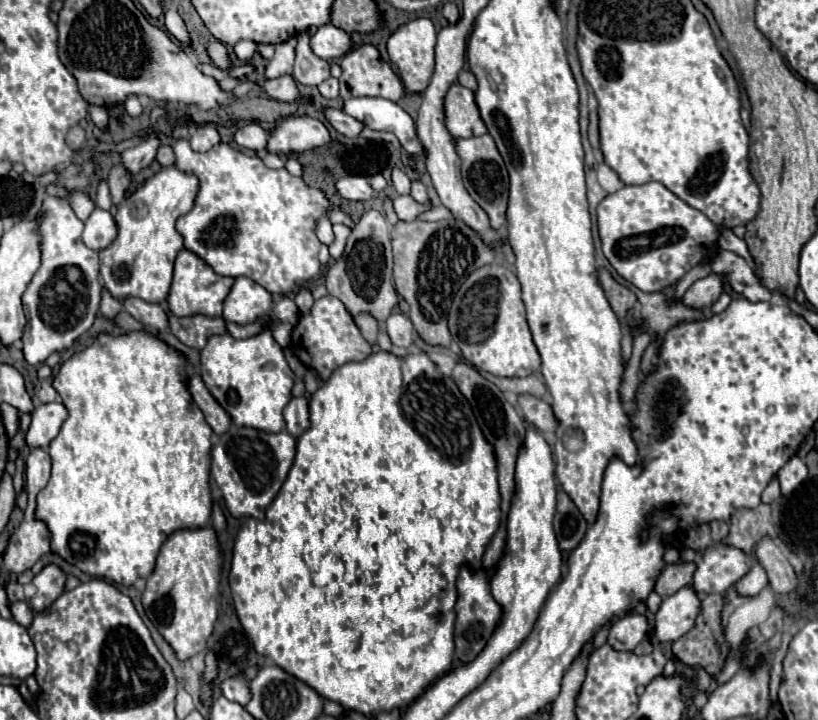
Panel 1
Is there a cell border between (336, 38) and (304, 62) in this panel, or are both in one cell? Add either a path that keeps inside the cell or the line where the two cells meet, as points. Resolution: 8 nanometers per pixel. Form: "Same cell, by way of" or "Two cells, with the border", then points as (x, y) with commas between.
Two cells, with the border (318, 28), (317, 32), (311, 37), (311, 49), (315, 55), (330, 62)

